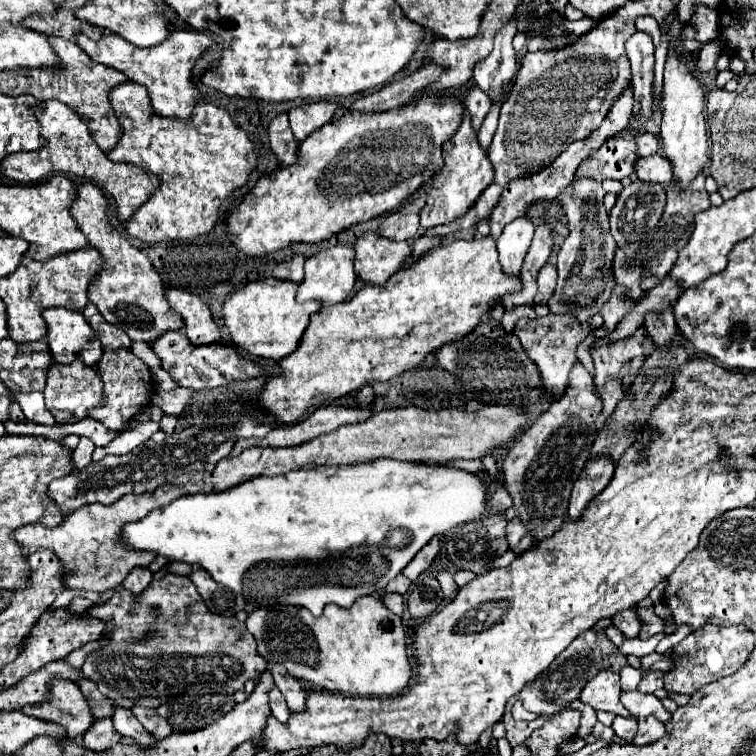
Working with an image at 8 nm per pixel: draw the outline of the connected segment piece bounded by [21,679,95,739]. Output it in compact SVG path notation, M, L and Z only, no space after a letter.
M57 679L57 683L53 683L53 701L23 707L21 711L65 727L65 731L69 731L69 739L83 735L95 721L87 697L81 693L79 685L63 679Z

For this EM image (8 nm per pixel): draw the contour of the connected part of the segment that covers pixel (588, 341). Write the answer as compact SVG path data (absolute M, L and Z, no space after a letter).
M589 334L585 340L578 346L576 356L578 360L582 363L584 368L589 372L589 374L595 377L595 368L593 359L589 353L589 346L595 341L595 337Z

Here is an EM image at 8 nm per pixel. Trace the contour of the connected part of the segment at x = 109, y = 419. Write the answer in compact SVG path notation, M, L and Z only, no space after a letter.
M89 303L85 307L83 315L85 315L87 323L93 327L93 331L97 333L97 337L103 343L103 357L101 357L101 361L97 365L97 371L99 371L99 377L101 377L101 381L105 385L103 387L105 403L91 409L87 413L87 417L103 423L107 429L119 431L119 429L123 429L123 425L127 421L131 421L133 415L137 415L143 407L147 407L151 403L151 397L153 397L153 391L155 391L153 375L151 375L149 367L139 357L133 355L131 339L125 335L125 331L121 331L119 327L107 323L93 303Z

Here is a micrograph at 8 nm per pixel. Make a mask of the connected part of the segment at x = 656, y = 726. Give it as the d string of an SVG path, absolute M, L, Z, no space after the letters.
M645 717L645 719L639 719L639 731L637 731L637 737L633 739L633 743L649 745L649 743L661 739L663 735L665 735L665 725L655 717Z

